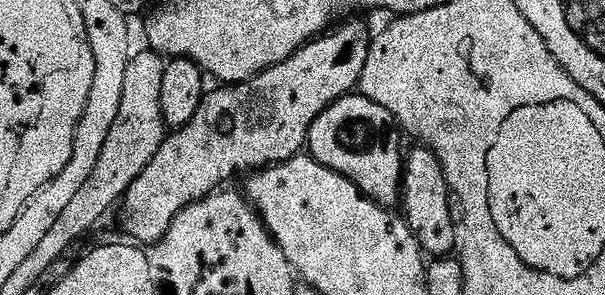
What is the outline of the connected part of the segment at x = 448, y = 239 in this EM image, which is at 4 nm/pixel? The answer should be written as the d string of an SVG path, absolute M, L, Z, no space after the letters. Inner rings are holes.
M423 146L407 153L402 185L402 215L420 243L420 249L429 257L451 257L458 248L458 225L450 218L448 180L436 155Z

